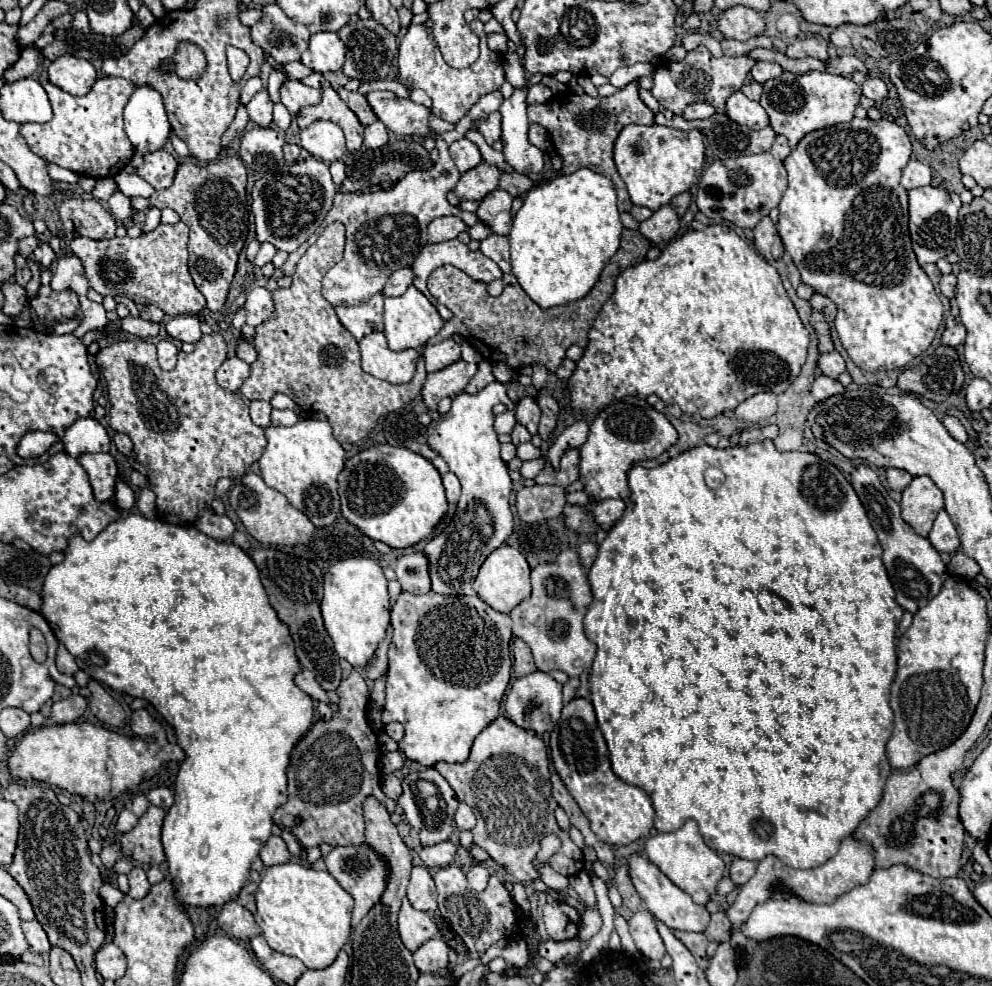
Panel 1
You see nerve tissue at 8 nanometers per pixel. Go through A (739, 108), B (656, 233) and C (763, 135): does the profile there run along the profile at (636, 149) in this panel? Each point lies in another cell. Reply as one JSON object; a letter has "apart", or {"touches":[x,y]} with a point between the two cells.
{"A":"apart","B":{"touches":[661,207]},"C":{"touches":[685,130]}}

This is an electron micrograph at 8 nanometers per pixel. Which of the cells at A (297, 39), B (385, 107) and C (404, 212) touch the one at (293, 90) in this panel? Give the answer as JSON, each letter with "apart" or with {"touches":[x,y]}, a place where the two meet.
{"A":"apart","B":"apart","C":"apart"}

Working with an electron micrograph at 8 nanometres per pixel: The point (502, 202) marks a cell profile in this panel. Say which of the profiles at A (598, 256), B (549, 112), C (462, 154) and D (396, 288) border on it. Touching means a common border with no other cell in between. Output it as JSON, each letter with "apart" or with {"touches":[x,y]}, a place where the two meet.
{"A":{"touches":[510,226]},"B":"apart","C":"apart","D":"apart"}

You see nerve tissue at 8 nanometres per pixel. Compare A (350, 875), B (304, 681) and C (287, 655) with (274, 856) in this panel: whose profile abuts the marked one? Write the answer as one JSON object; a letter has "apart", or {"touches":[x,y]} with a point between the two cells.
{"A":"apart","B":"apart","C":{"touches":[263,845]}}

